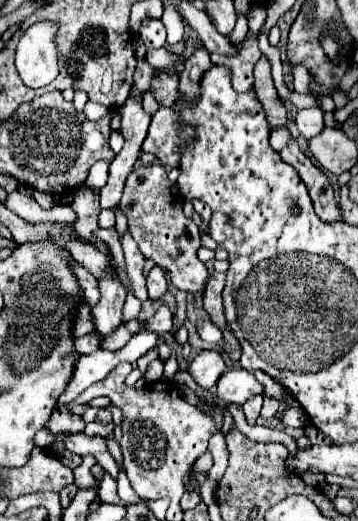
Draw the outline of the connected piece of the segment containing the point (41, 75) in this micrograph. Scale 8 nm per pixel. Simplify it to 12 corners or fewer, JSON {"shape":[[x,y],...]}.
{"shape":[[32,24],[16,48],[28,88],[58,76],[58,24]]}

